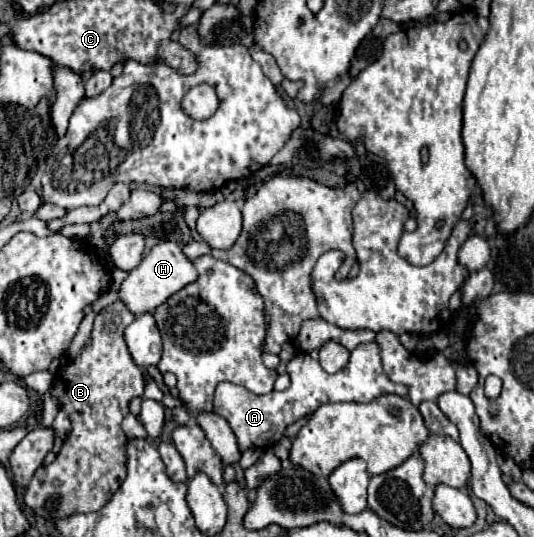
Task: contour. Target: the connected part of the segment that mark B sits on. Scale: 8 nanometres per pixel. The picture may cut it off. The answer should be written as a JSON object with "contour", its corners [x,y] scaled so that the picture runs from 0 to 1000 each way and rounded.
{"contour":[[[228,561],[195,572],[176,594],[169,639],[154,646],[142,669],[116,680],[97,709],[97,736],[127,773],[135,803],[105,855],[94,866],[71,870],[49,907],[45,940],[79,966],[109,970],[139,955],[184,952],[236,892],[240,814],[225,788],[240,773],[240,750],[270,736],[266,691],[247,672],[232,635],[232,613],[247,598],[251,587]]]}

